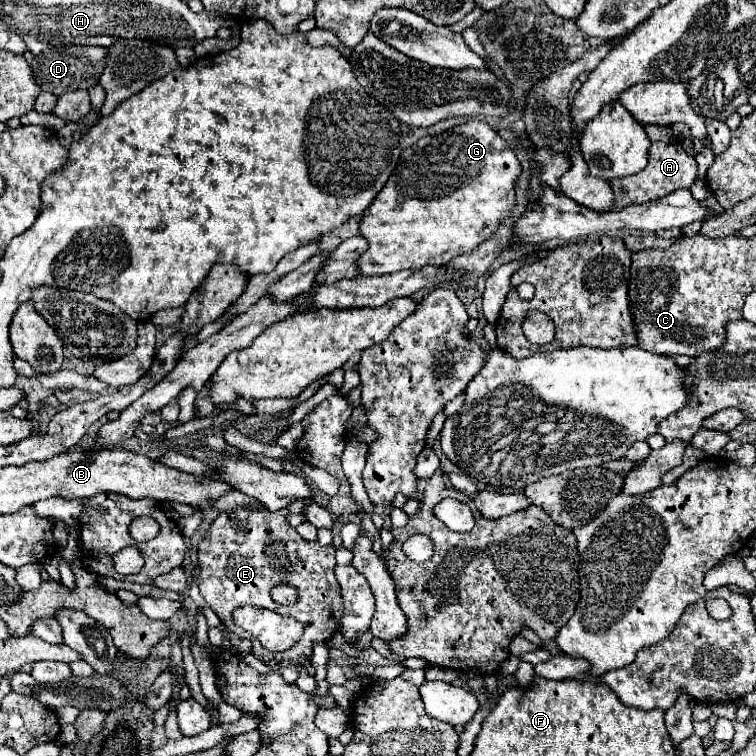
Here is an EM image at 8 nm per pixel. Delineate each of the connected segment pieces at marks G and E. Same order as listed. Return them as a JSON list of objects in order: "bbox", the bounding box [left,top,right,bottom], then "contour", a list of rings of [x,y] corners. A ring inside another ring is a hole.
[{"bbox":[359,119,521,275],"contour":[[[471,119],[445,133],[419,139],[401,153],[393,177],[389,177],[385,189],[381,189],[373,205],[369,205],[367,213],[361,217],[359,233],[367,239],[369,247],[359,259],[359,275],[389,275],[403,269],[417,271],[425,265],[441,267],[453,257],[473,251],[511,215],[515,207],[515,179],[519,173],[521,163],[513,149],[485,121]]]},{"bbox":[197,507,343,661],"contour":[[[237,507],[231,511],[219,513],[209,529],[203,535],[203,541],[197,545],[197,585],[199,593],[205,597],[209,607],[225,619],[227,627],[237,635],[245,635],[245,631],[233,625],[233,609],[243,605],[259,605],[263,609],[275,611],[279,615],[291,615],[303,623],[303,637],[283,653],[271,653],[263,649],[257,639],[253,641],[253,651],[263,657],[275,657],[279,661],[295,661],[299,657],[309,657],[313,651],[313,643],[329,641],[329,637],[339,629],[343,601],[341,587],[333,575],[335,569],[335,549],[333,545],[321,547],[317,541],[305,541],[289,523],[289,511],[267,511],[267,509],[249,509]],[[277,583],[295,585],[299,599],[291,607],[277,605],[269,591]]]}]

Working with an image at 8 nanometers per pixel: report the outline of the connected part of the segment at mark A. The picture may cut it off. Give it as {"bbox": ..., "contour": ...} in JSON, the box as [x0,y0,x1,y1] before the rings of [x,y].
{"bbox":[611,141,697,211],"contour":[[[661,141],[653,143],[649,149],[649,165],[641,173],[611,181],[611,189],[615,189],[615,209],[619,211],[619,209],[625,209],[627,205],[641,205],[647,201],[655,201],[681,187],[689,189],[695,177],[697,177],[697,163],[693,157],[689,157],[683,151],[679,141],[675,141],[673,145],[665,145]]]}

